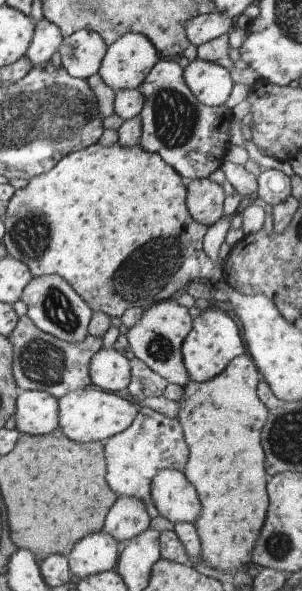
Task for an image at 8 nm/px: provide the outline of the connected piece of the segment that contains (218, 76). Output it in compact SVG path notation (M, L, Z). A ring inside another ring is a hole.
M195 59L183 68L183 77L192 94L213 108L224 104L234 83L227 69L212 61Z

